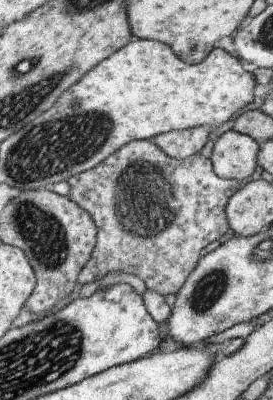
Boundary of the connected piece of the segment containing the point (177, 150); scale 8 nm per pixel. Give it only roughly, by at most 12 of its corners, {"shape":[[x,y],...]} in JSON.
{"shape":[[207,128],[160,134],[152,142],[171,158],[200,153]]}

